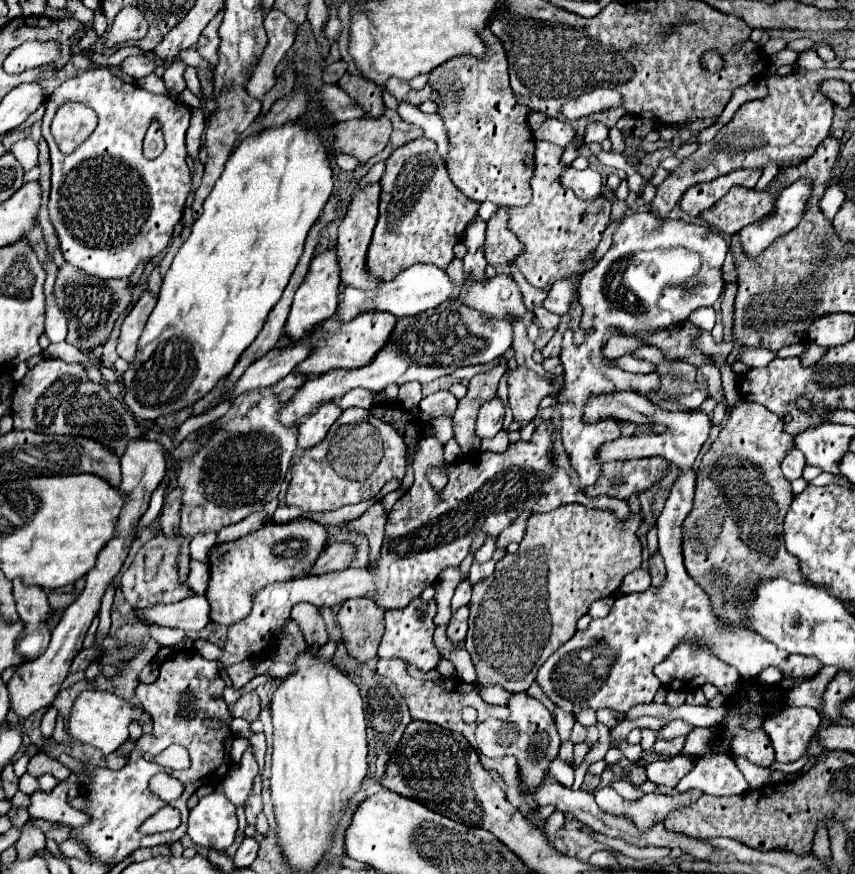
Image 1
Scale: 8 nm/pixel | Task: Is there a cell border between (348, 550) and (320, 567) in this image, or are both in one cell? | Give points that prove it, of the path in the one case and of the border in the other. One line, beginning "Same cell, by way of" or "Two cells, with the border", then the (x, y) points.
Same cell, by way of (324, 568)

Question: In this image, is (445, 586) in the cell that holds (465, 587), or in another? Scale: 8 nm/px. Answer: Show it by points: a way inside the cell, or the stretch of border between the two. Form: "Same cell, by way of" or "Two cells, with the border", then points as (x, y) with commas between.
Two cells, with the border (454, 612), (451, 608), (451, 600), (453, 599), (455, 590), (458, 588), (458, 585), (464, 579)

